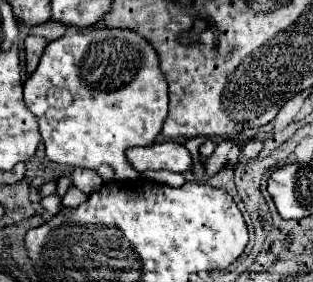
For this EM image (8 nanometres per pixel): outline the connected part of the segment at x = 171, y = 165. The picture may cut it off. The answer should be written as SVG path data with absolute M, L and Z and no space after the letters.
M175 141L153 143L147 147L131 147L127 151L127 159L137 171L169 169L175 173L185 173L193 167L193 159L185 145Z

